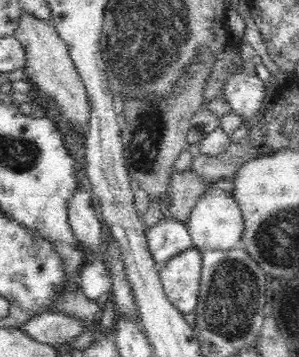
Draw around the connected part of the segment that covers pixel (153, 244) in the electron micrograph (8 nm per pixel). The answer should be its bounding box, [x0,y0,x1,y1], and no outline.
[146,220,193,264]

